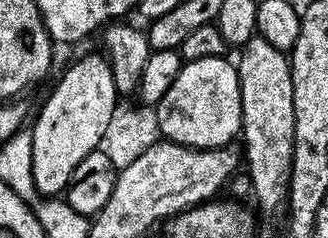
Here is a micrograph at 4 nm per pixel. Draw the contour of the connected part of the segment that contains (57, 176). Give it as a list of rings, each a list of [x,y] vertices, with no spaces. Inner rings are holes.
[[[105,55],[86,56],[78,60],[58,80],[54,93],[47,98],[42,109],[38,112],[38,121],[30,132],[32,138],[32,178],[36,190],[46,198],[54,198],[65,193],[66,186],[72,178],[72,170],[88,158],[97,149],[101,134],[107,129],[108,122],[112,119],[112,112],[120,104],[120,95],[116,88],[114,75]]]

